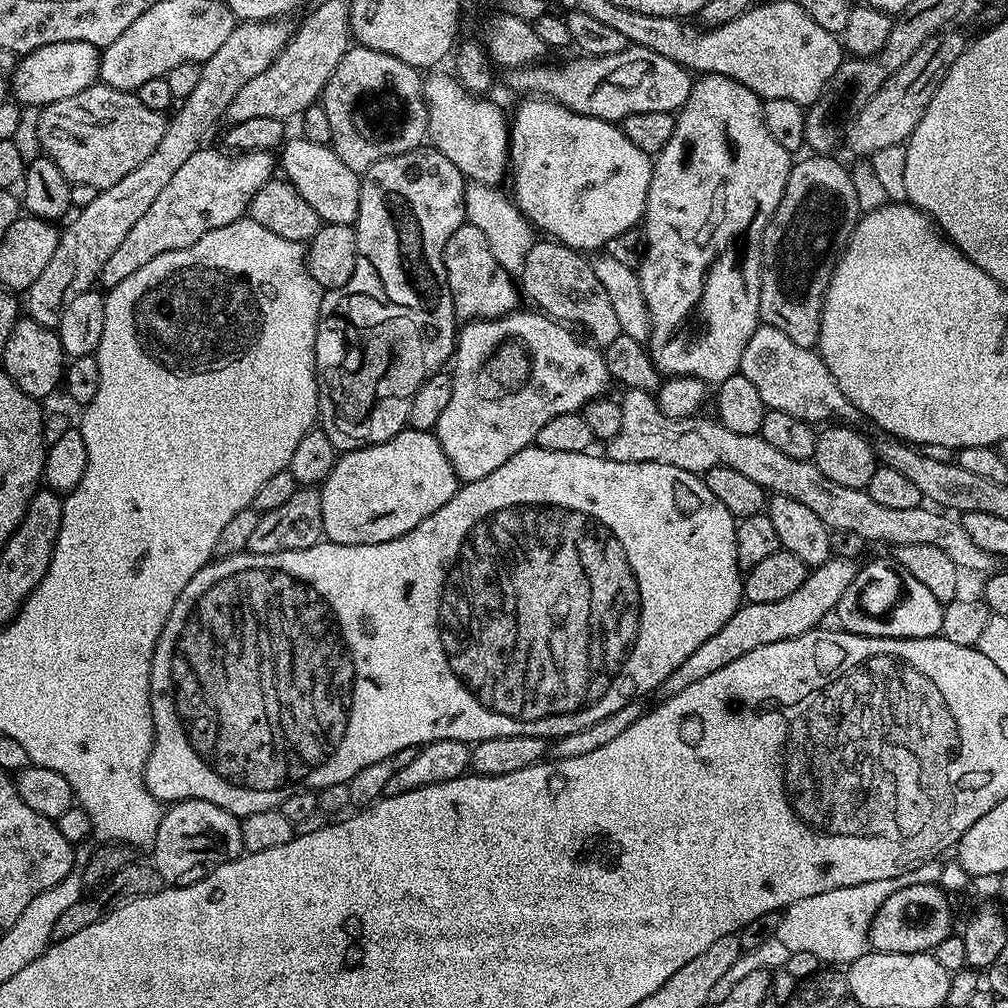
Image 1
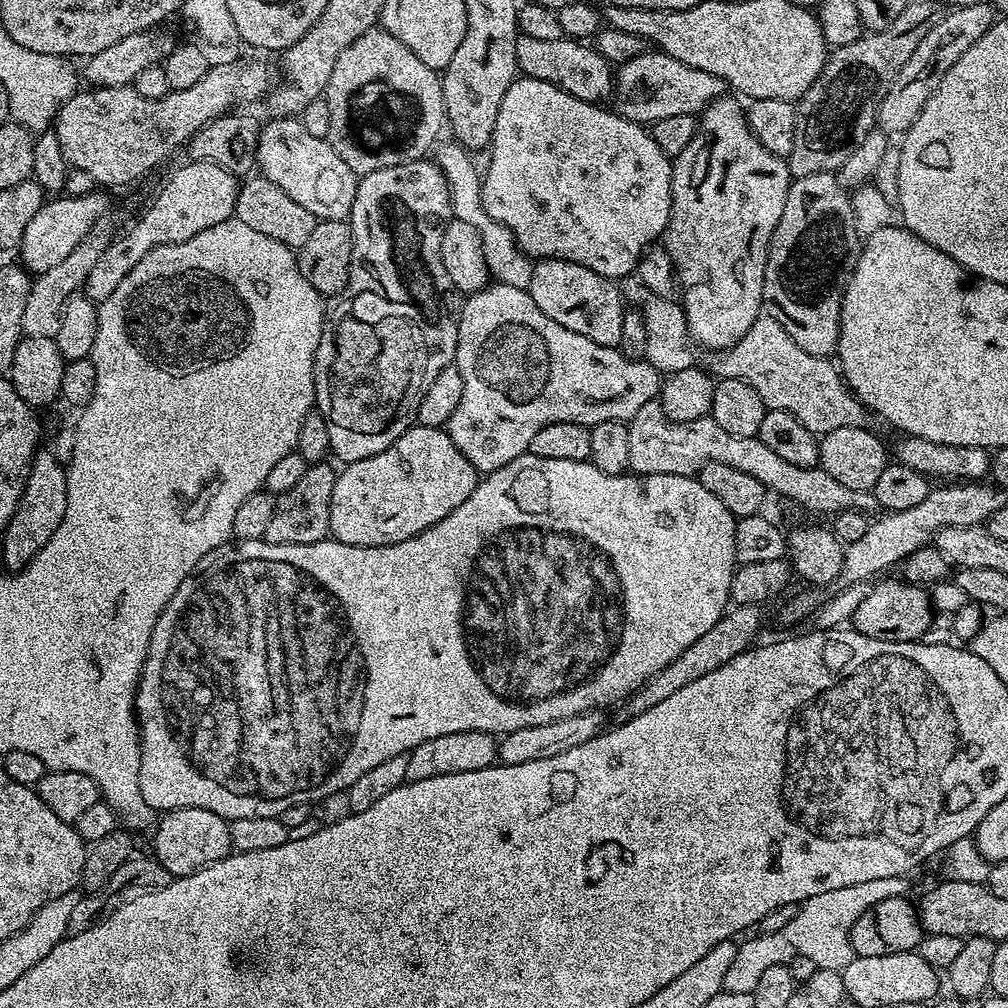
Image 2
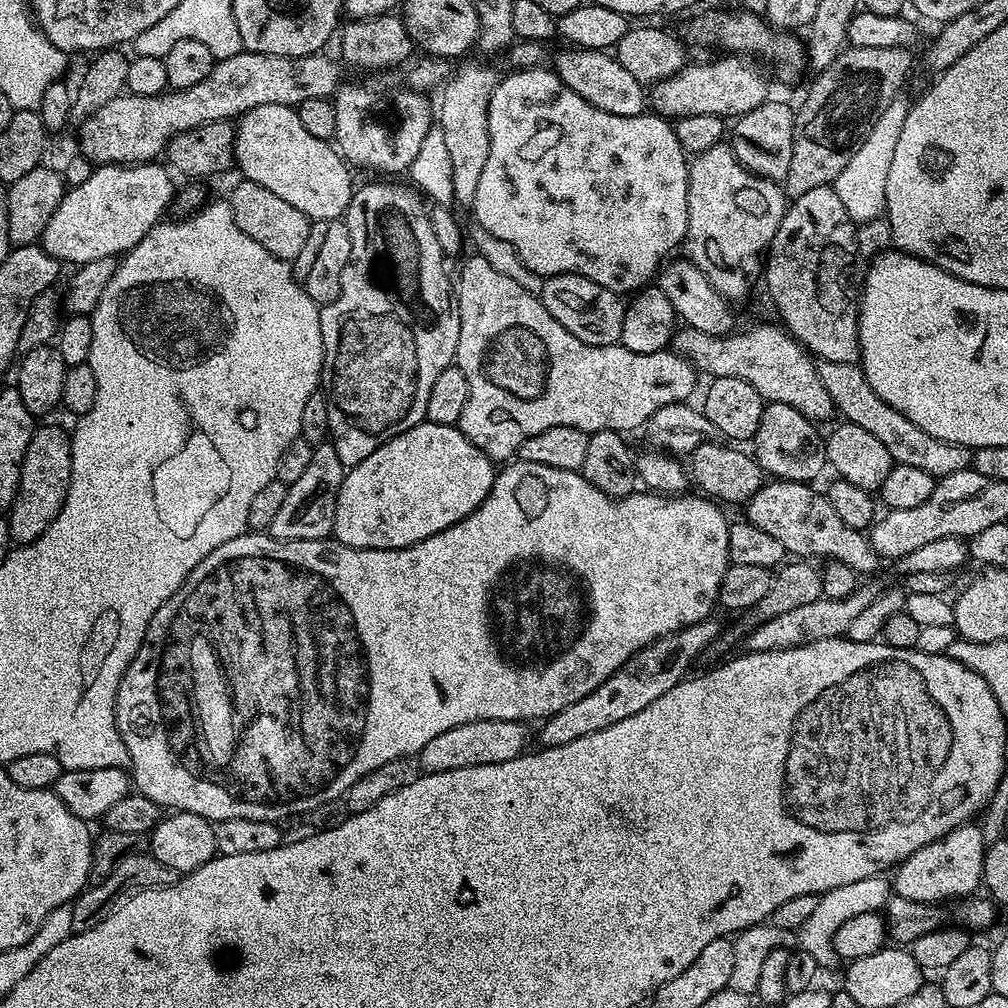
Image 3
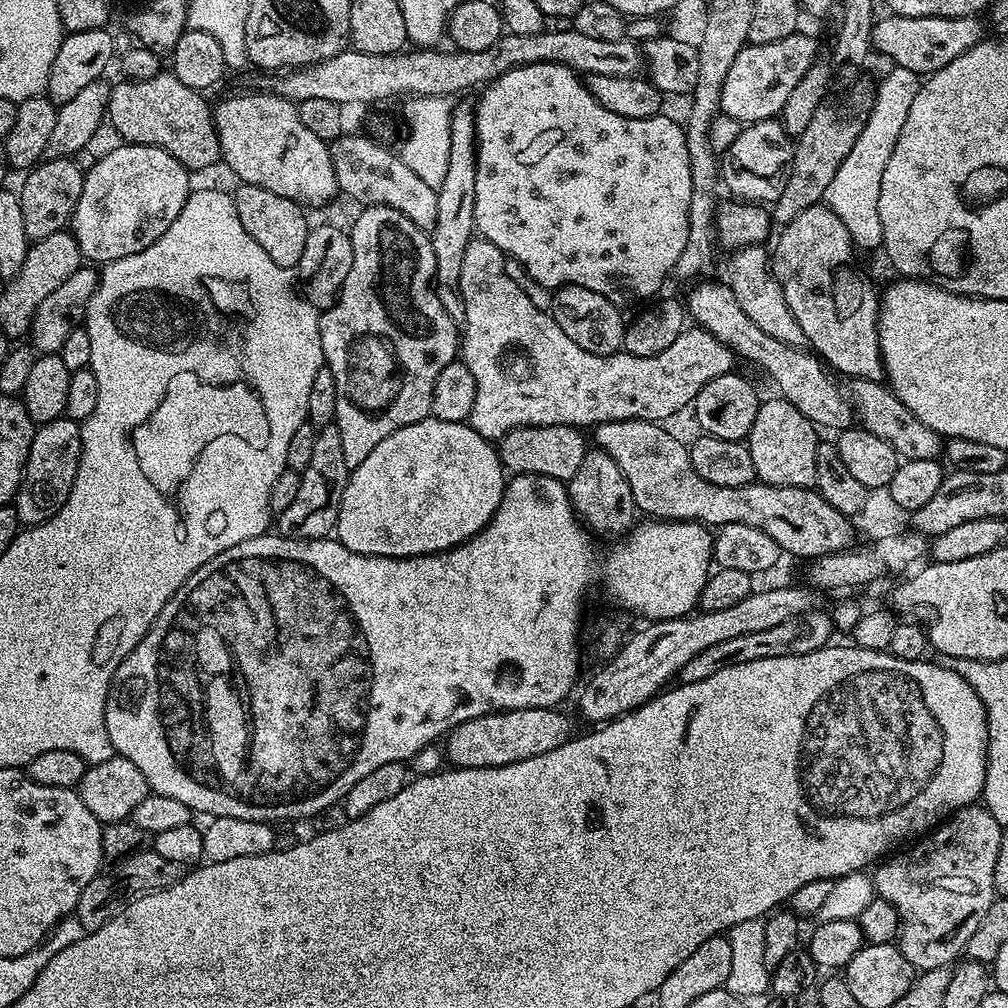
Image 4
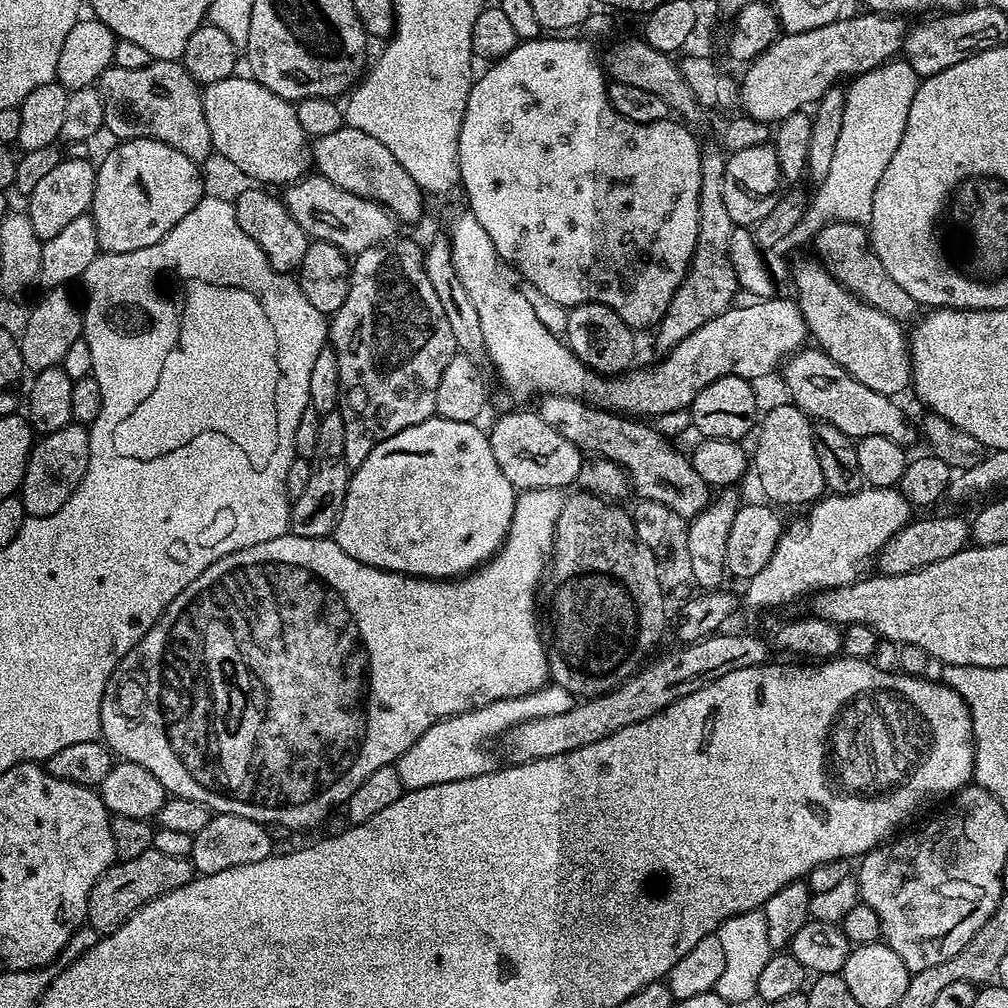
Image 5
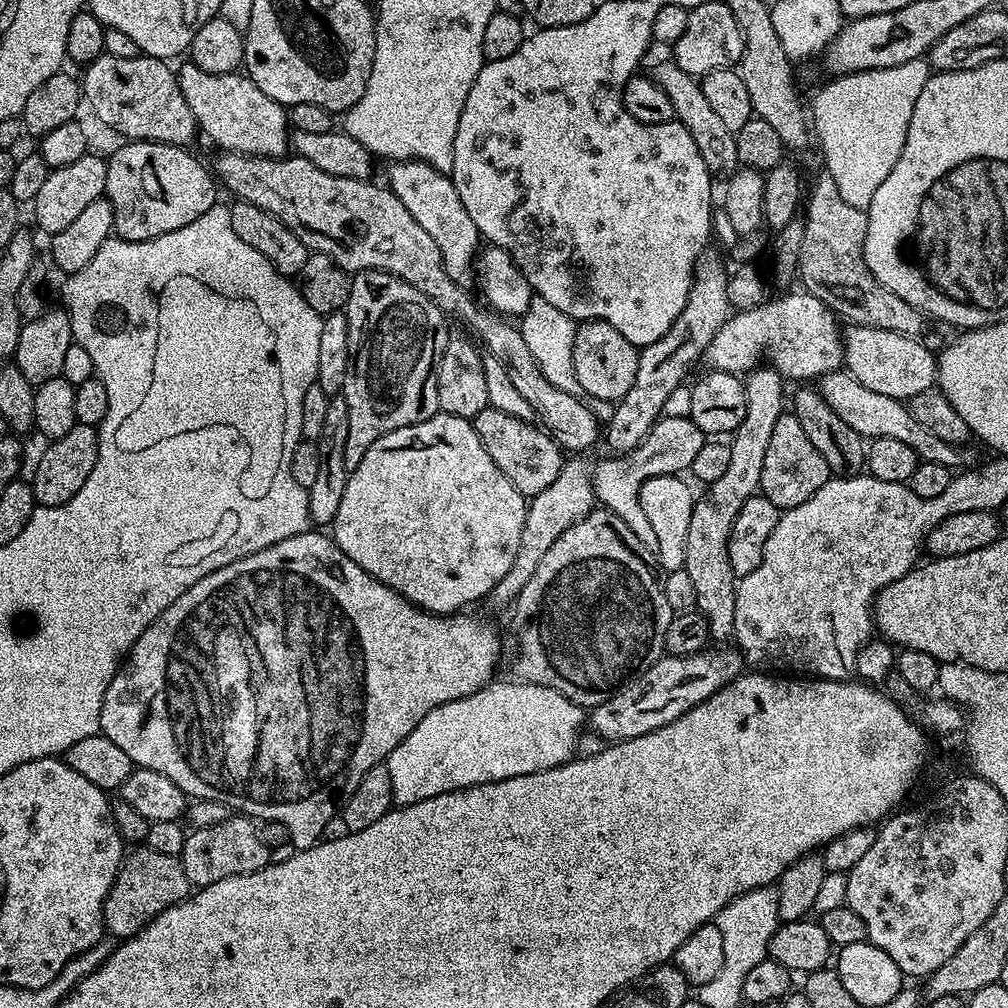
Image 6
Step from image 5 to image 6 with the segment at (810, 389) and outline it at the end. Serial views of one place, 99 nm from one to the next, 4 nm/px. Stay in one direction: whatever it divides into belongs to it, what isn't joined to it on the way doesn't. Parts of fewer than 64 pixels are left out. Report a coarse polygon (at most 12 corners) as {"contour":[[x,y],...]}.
{"contour":[[847,370],[819,377],[842,422],[872,440],[895,438],[920,460],[953,470],[971,447],[942,442],[905,401],[862,386]]}

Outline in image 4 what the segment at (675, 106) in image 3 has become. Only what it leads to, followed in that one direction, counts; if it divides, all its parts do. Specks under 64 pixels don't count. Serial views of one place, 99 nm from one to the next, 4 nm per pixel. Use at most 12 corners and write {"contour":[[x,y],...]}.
{"contour":[[798,30],[745,44],[722,82],[721,113],[742,126],[779,117],[817,63]]}

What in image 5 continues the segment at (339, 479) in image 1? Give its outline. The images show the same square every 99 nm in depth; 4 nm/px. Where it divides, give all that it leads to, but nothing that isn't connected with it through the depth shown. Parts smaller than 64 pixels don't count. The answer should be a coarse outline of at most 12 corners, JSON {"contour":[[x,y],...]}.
{"contour":[[431,416],[349,475],[334,539],[451,580],[503,544],[517,489],[479,423]]}

